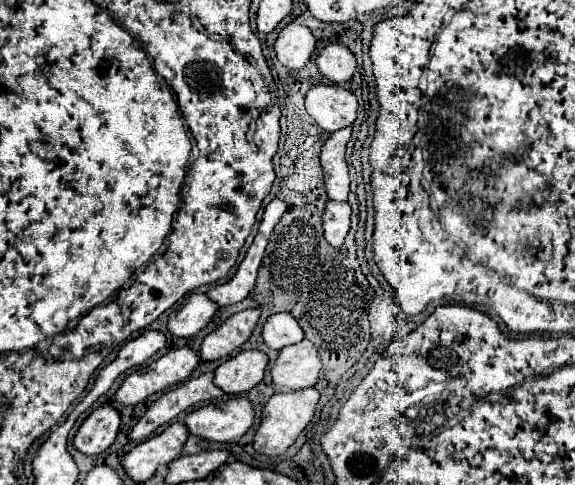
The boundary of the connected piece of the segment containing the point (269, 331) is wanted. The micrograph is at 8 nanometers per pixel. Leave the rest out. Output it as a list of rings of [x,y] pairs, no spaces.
[[[290,313],[270,315],[262,327],[262,339],[270,349],[280,351],[290,343],[298,343],[304,339],[304,333],[296,319]]]

